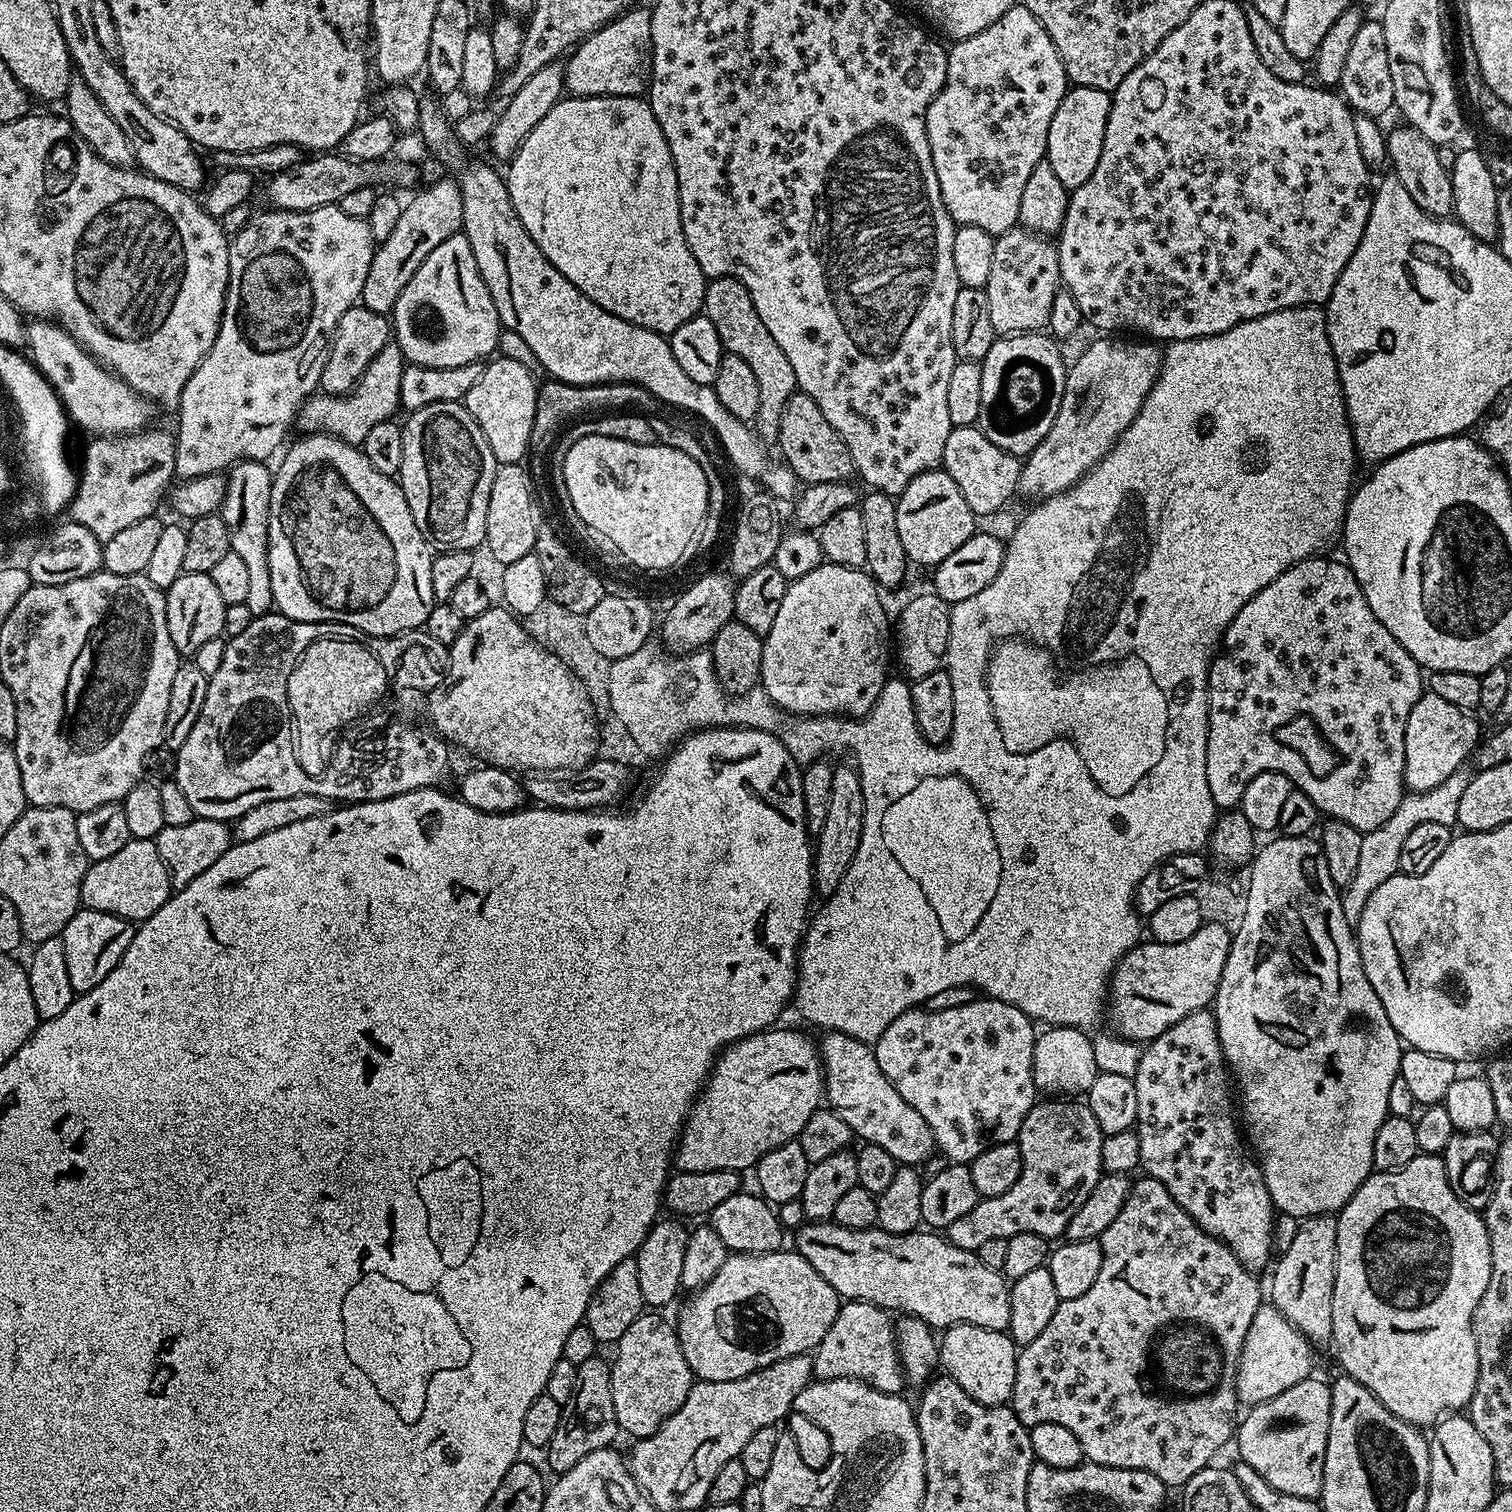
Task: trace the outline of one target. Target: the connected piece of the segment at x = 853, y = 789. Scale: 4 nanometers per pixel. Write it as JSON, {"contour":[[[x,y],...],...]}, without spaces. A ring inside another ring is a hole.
{"contour":[[[851,763],[836,764],[832,770],[830,782],[830,807],[826,809],[826,818],[822,830],[814,840],[814,865],[812,882],[817,897],[827,898],[838,890],[854,854],[858,854],[858,842],[862,838],[862,822],[866,814],[866,798],[862,794],[862,782],[859,771]]]}

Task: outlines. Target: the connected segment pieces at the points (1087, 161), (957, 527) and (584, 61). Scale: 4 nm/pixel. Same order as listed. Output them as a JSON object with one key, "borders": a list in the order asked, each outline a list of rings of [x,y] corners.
{"borders":[[[[1072,86],[1062,98],[1054,119],[1050,121],[1046,159],[1062,186],[1069,190],[1082,186],[1082,182],[1094,174],[1094,166],[1098,166],[1098,154],[1102,154],[1104,149],[1106,118],[1110,114],[1111,105],[1112,97],[1107,92]]],[[[933,470],[918,474],[902,490],[896,500],[898,514],[898,535],[902,538],[902,550],[906,550],[909,561],[913,565],[929,564],[935,566],[942,558],[954,554],[962,542],[966,542],[978,530],[978,517],[966,506],[966,498],[962,498],[962,490],[958,490],[958,482],[950,478],[943,470]]],[[[632,6],[597,32],[585,36],[563,61],[565,89],[572,96],[643,97],[652,78],[651,21],[651,7]]]]}

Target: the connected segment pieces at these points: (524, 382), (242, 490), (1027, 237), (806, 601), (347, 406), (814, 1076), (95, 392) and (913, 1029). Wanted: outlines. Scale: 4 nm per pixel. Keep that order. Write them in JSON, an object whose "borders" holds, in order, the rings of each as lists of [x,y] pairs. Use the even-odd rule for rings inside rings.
{"borders":[[[[500,356],[489,359],[481,367],[478,382],[474,382],[464,396],[464,409],[471,414],[474,422],[478,422],[482,434],[486,434],[486,442],[490,442],[490,450],[494,450],[497,465],[518,464],[525,459],[524,455],[529,455],[537,387],[537,381],[528,373],[526,366]]],[[[242,460],[239,464],[232,465],[226,476],[226,498],[218,513],[226,522],[232,552],[238,554],[238,558],[242,558],[242,562],[248,567],[250,583],[244,604],[250,606],[253,616],[262,616],[274,608],[268,565],[268,515],[274,472],[271,467],[267,468],[268,466],[267,463],[258,460]]],[[[1017,226],[996,237],[994,262],[983,289],[990,302],[990,322],[1000,336],[1047,329],[1054,294],[1061,288],[1056,245],[1047,235]]],[[[822,563],[810,574],[802,574],[802,578],[791,581],[786,590],[786,598],[782,598],[782,606],[778,609],[778,614],[774,617],[774,626],[770,626],[767,636],[763,637],[764,649],[761,654],[761,670],[759,683],[774,698],[774,702],[785,712],[792,713],[793,716],[834,716],[843,714],[849,718],[859,718],[865,716],[878,702],[882,694],[882,686],[890,678],[888,672],[888,656],[890,660],[890,622],[888,626],[888,616],[884,613],[884,604],[880,601],[881,589],[875,580],[868,575],[867,571],[858,568],[847,568],[837,564]]],[[[389,342],[378,350],[378,354],[366,366],[366,370],[350,392],[342,396],[313,394],[300,406],[294,421],[295,427],[304,434],[324,432],[328,436],[336,436],[347,444],[363,445],[366,434],[378,422],[393,419],[400,408],[400,391],[402,390],[402,374],[406,361],[402,350],[396,343]]],[[[773,1026],[765,1031],[756,1032],[744,1040],[739,1040],[736,1044],[730,1044],[716,1057],[708,1082],[704,1085],[700,1095],[696,1097],[692,1109],[688,1111],[688,1118],[684,1121],[684,1130],[680,1133],[678,1143],[674,1148],[674,1164],[679,1171],[713,1172],[714,1170],[730,1170],[731,1172],[743,1173],[744,1168],[748,1168],[748,1170],[755,1169],[756,1163],[770,1150],[797,1139],[802,1126],[806,1126],[806,1122],[810,1122],[810,1114],[814,1114],[816,1109],[821,1107],[822,1101],[825,1099],[824,1066],[820,1063],[820,1050],[817,1041],[815,1039],[811,1040],[804,1032],[795,1032],[792,1028],[780,1027]]],[[[36,318],[26,328],[26,348],[37,371],[51,384],[64,406],[69,421],[97,436],[130,436],[145,431],[153,423],[153,405],[137,394],[115,372],[109,372],[79,344],[65,328]]],[[[973,998],[966,1005],[937,1012],[930,1012],[924,1006],[917,1006],[898,1014],[898,1018],[894,1018],[894,1022],[890,1022],[890,1026],[886,1026],[886,1034],[882,1034],[874,1041],[874,1051],[878,1058],[878,1066],[882,1066],[882,1074],[886,1074],[886,1078],[890,1078],[894,1090],[898,1090],[898,1094],[902,1094],[902,1098],[906,1098],[906,1102],[910,1102],[910,1106],[914,1106],[914,1110],[918,1110],[918,1114],[922,1114],[922,1118],[926,1118],[926,1126],[930,1126],[930,1130],[934,1134],[937,1149],[941,1153],[944,1151],[948,1155],[947,1159],[953,1164],[971,1165],[972,1160],[978,1158],[978,1154],[986,1151],[991,1144],[1013,1143],[1019,1137],[1020,1127],[1026,1114],[1032,1109],[1032,1105],[1037,1103],[1038,1091],[1032,1073],[1032,1055],[1038,1032],[1037,1029],[1032,1028],[1035,1028],[1033,1021],[1029,1020],[1026,1014],[1022,1014],[1022,1010],[991,998]]]]}

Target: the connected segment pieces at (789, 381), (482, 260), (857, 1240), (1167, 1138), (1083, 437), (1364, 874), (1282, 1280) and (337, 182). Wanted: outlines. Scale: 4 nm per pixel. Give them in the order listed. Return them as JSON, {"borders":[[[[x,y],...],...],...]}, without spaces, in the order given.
{"borders":[[[[718,276],[707,281],[702,312],[710,318],[710,322],[714,322],[714,330],[718,330],[725,352],[738,354],[738,358],[743,358],[750,366],[754,378],[758,378],[758,414],[754,428],[765,441],[775,441],[780,434],[782,410],[797,391],[790,361],[786,354],[782,354],[778,342],[774,342],[770,330],[766,330],[762,318],[758,318],[758,310],[754,310],[754,302],[746,286],[732,276]]],[[[468,164],[458,175],[458,183],[462,194],[462,231],[470,242],[470,250],[474,250],[474,262],[478,262],[482,282],[486,282],[486,290],[494,298],[500,323],[526,341],[551,379],[567,384],[642,386],[653,401],[661,400],[672,408],[693,412],[702,423],[708,424],[729,462],[742,475],[760,480],[759,487],[765,493],[780,502],[791,501],[797,495],[798,481],[787,464],[764,457],[761,437],[718,402],[713,385],[695,384],[686,378],[674,358],[671,343],[661,333],[628,324],[602,310],[602,306],[586,298],[574,282],[567,280],[544,257],[526,226],[522,226],[522,218],[518,218],[518,210],[510,202],[508,181],[501,173],[499,176],[488,164]]],[[[805,1222],[795,1229],[795,1251],[800,1253],[845,1301],[861,1300],[887,1308],[892,1314],[917,1316],[933,1330],[955,1324],[986,1326],[999,1332],[1010,1322],[1010,1284],[997,1269],[986,1266],[975,1252],[954,1246],[939,1231],[917,1230],[896,1236],[878,1226],[866,1230],[846,1230],[834,1222]]],[[[1211,1011],[1190,1014],[1182,1018],[1182,1022],[1170,1026],[1170,1030],[1158,1038],[1147,1041],[1146,1047],[1141,1051],[1134,1077],[1134,1090],[1138,1098],[1134,1128],[1140,1138],[1140,1163],[1147,1175],[1160,1180],[1162,1186],[1170,1190],[1170,1198],[1174,1198],[1174,1202],[1178,1202],[1178,1206],[1190,1214],[1196,1225],[1227,1244],[1245,1268],[1267,1269],[1273,1259],[1272,1219],[1277,1219],[1278,1213],[1272,1207],[1272,1199],[1266,1190],[1259,1163],[1249,1155],[1242,1143],[1238,1116],[1237,1113],[1236,1116],[1232,1113],[1234,1092],[1233,1089],[1232,1092],[1228,1089],[1228,1084],[1230,1085],[1230,1073],[1218,1042],[1216,1018]]],[[[1100,338],[1104,340],[1096,340],[1076,361],[1071,361],[1068,368],[1068,377],[1064,383],[1064,393],[1062,394],[1062,406],[1058,406],[1058,418],[1054,418],[1054,426],[1050,426],[1050,434],[1046,434],[1046,438],[1042,438],[1042,442],[1038,442],[1036,449],[1030,453],[1020,466],[1020,487],[1019,495],[1025,496],[1026,499],[1032,500],[1028,502],[1039,502],[1048,500],[1051,496],[1056,496],[1059,492],[1064,492],[1067,488],[1073,488],[1075,484],[1081,480],[1083,476],[1096,465],[1099,460],[1104,459],[1110,449],[1116,444],[1116,439],[1125,432],[1130,426],[1130,422],[1134,422],[1134,418],[1139,414],[1140,407],[1146,402],[1146,398],[1150,394],[1150,390],[1154,386],[1156,377],[1160,375],[1160,362],[1162,352],[1155,343],[1152,342],[1136,342],[1140,344],[1127,344],[1124,338]]],[[[1465,766],[1454,770],[1454,774],[1450,774],[1450,778],[1446,778],[1446,782],[1442,782],[1442,786],[1434,786],[1434,790],[1408,792],[1398,802],[1398,810],[1394,810],[1394,814],[1390,814],[1390,818],[1386,818],[1386,822],[1382,822],[1382,826],[1364,833],[1360,847],[1358,874],[1354,874],[1353,881],[1343,889],[1340,897],[1342,914],[1346,914],[1348,924],[1353,926],[1357,924],[1362,918],[1362,910],[1365,909],[1370,894],[1374,894],[1374,890],[1378,890],[1378,886],[1382,886],[1382,882],[1386,882],[1386,878],[1400,872],[1398,854],[1402,854],[1402,845],[1405,844],[1406,837],[1417,826],[1422,826],[1425,822],[1438,822],[1442,826],[1452,828],[1456,824],[1458,801],[1462,799],[1466,786],[1470,786],[1473,775],[1473,769]]],[[[1309,1216],[1292,1236],[1288,1249],[1275,1261],[1270,1303],[1313,1346],[1327,1345],[1334,1326],[1334,1274],[1336,1273],[1336,1216]]],[[[316,154],[311,158],[306,158],[298,166],[294,166],[285,172],[275,173],[268,184],[268,200],[273,209],[281,212],[305,212],[318,206],[327,204],[339,204],[340,199],[346,194],[351,194],[354,190],[362,188],[376,188],[380,184],[397,184],[400,188],[417,187],[416,168],[412,164],[388,164],[387,159],[382,160],[347,160],[345,156],[339,154]]]]}

